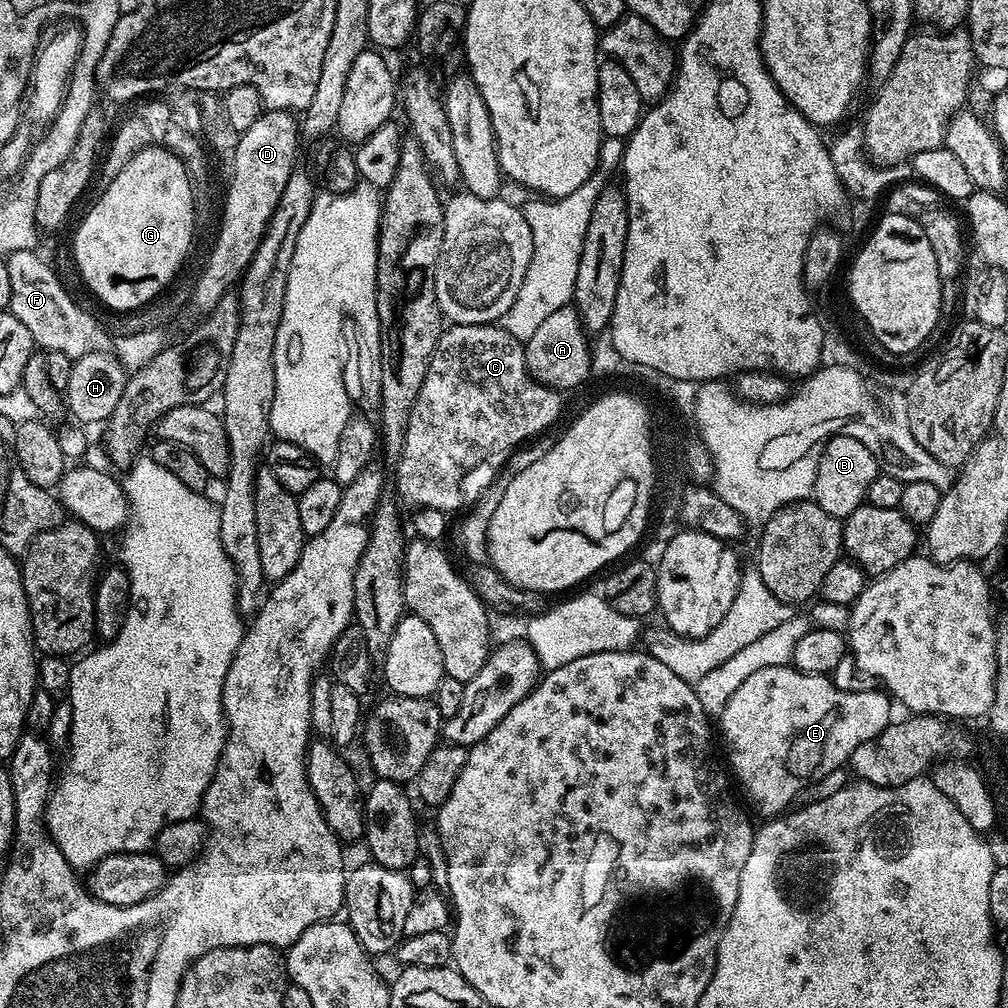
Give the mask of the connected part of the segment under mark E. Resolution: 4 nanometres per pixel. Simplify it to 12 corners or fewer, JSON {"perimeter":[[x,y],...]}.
{"perimeter":[[788,664],[718,717],[764,818],[894,720],[884,690]]}

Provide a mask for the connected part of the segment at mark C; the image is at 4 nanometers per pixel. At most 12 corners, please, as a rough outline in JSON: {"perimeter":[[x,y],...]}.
{"perimeter":[[499,323],[445,327],[394,467],[449,514],[471,468],[547,433],[561,393]]}

